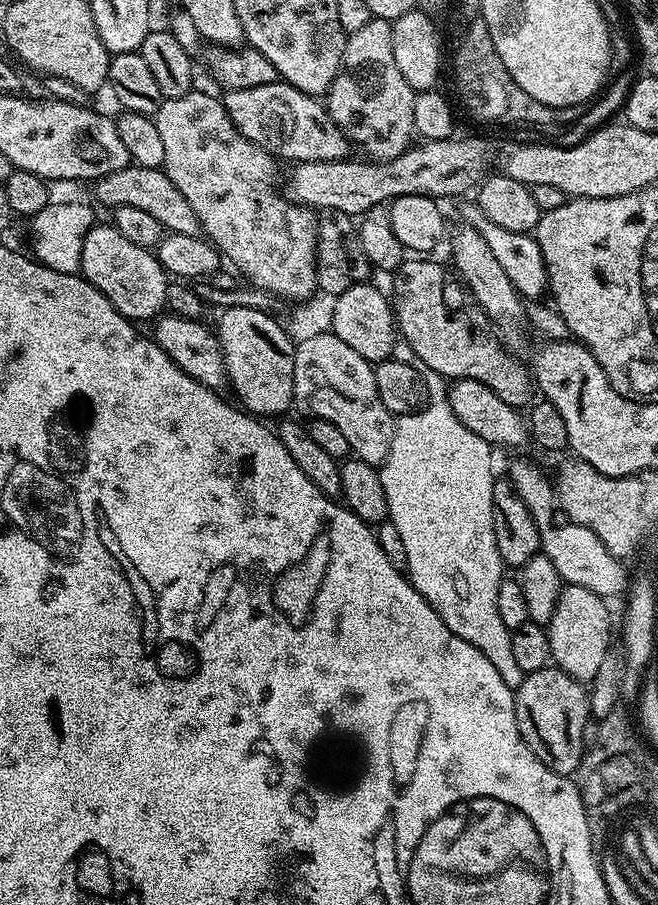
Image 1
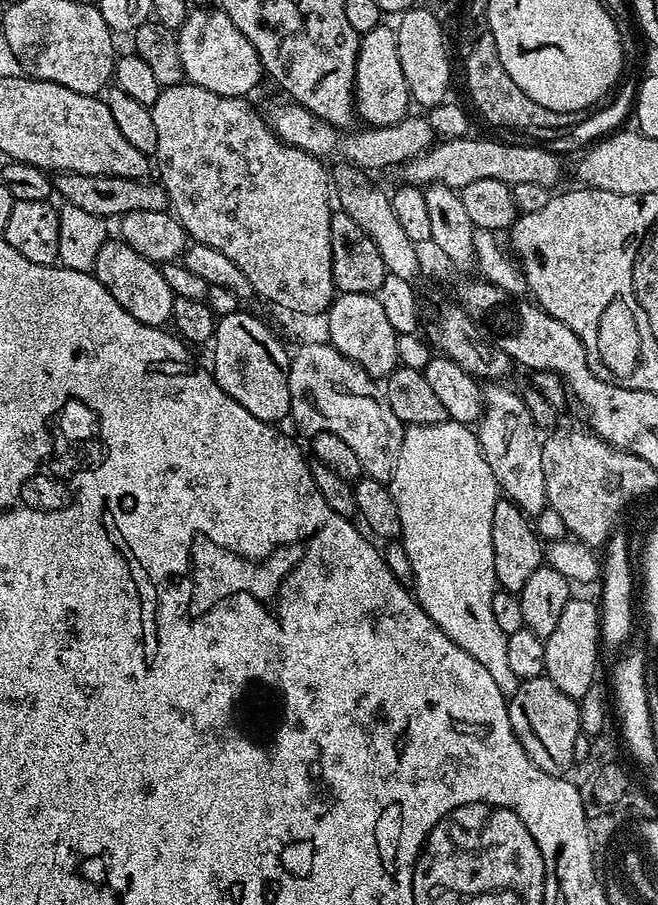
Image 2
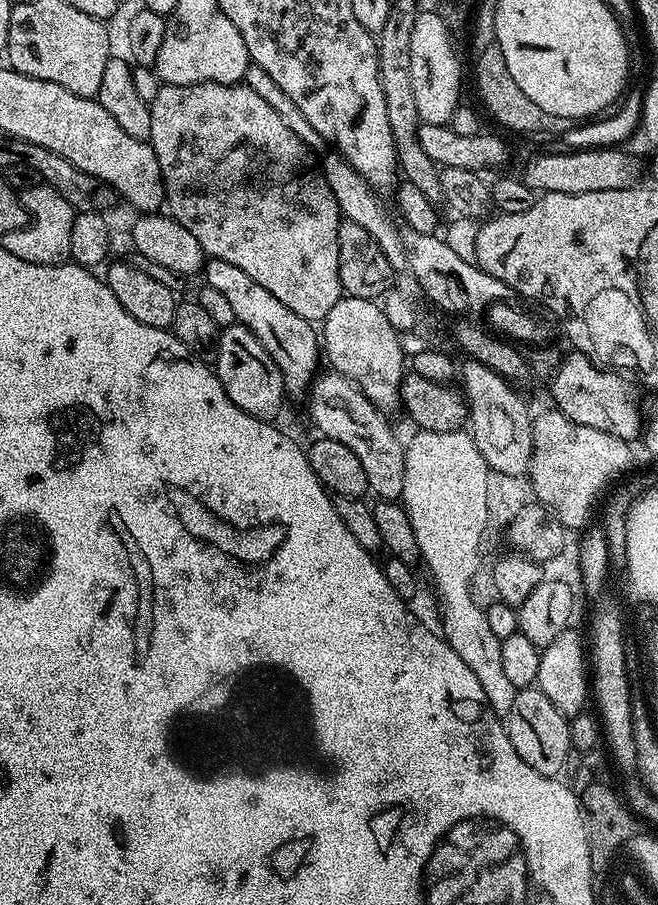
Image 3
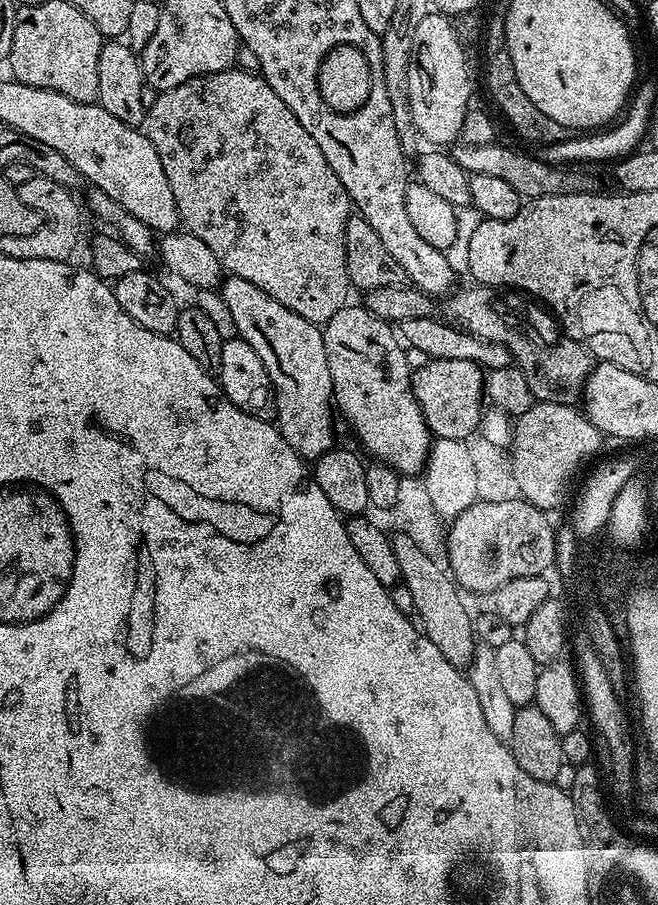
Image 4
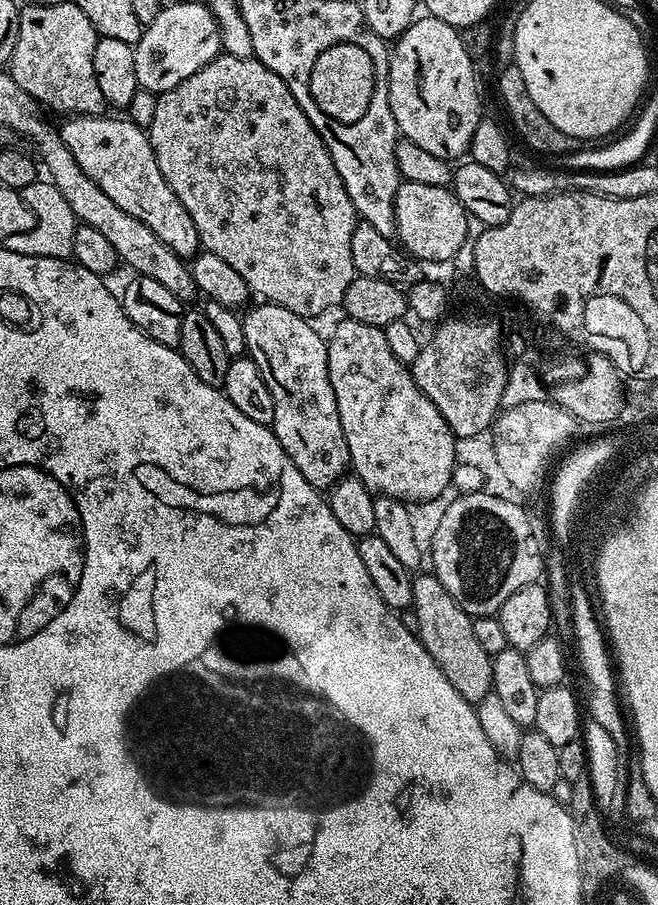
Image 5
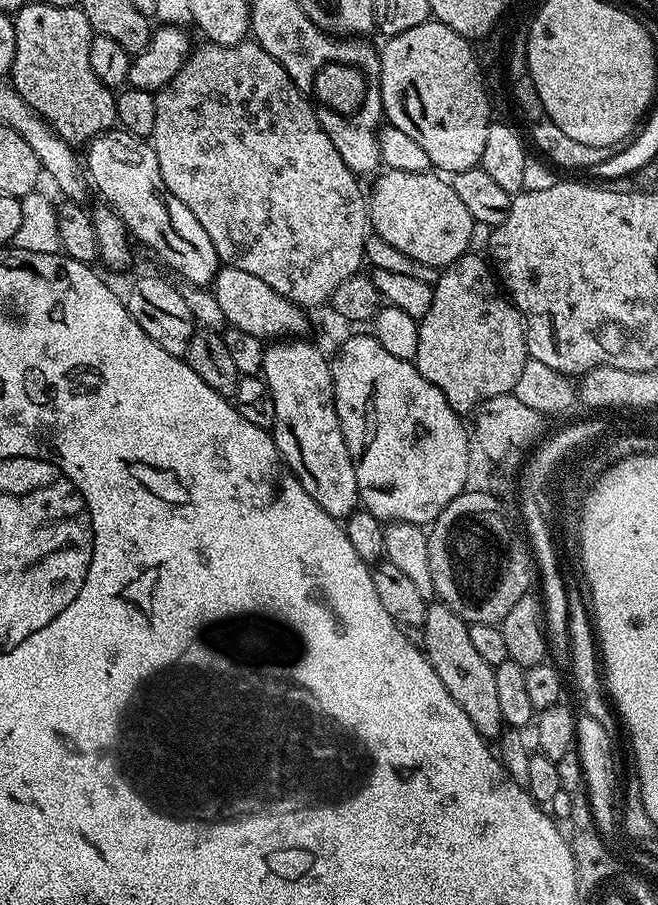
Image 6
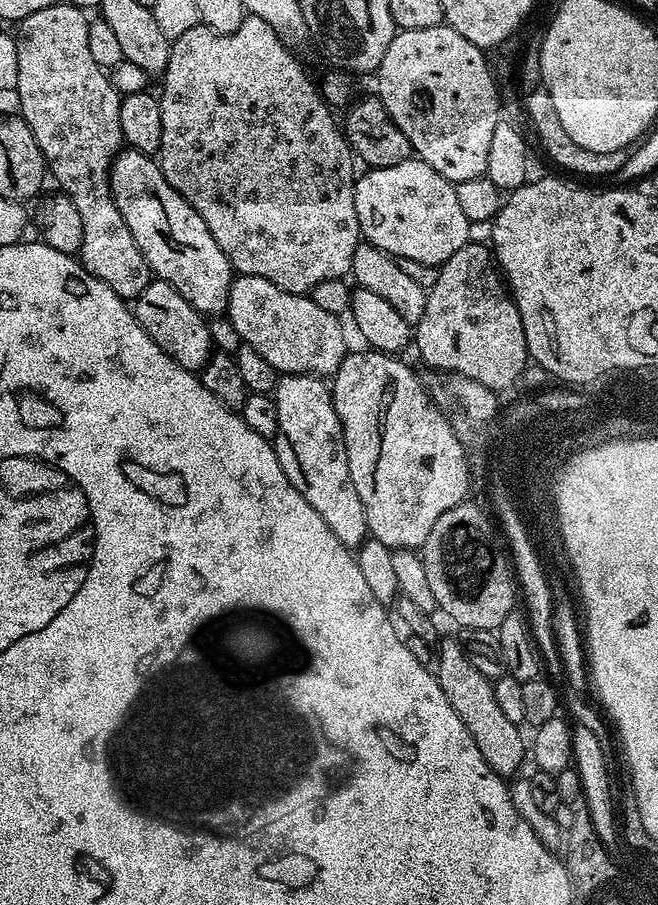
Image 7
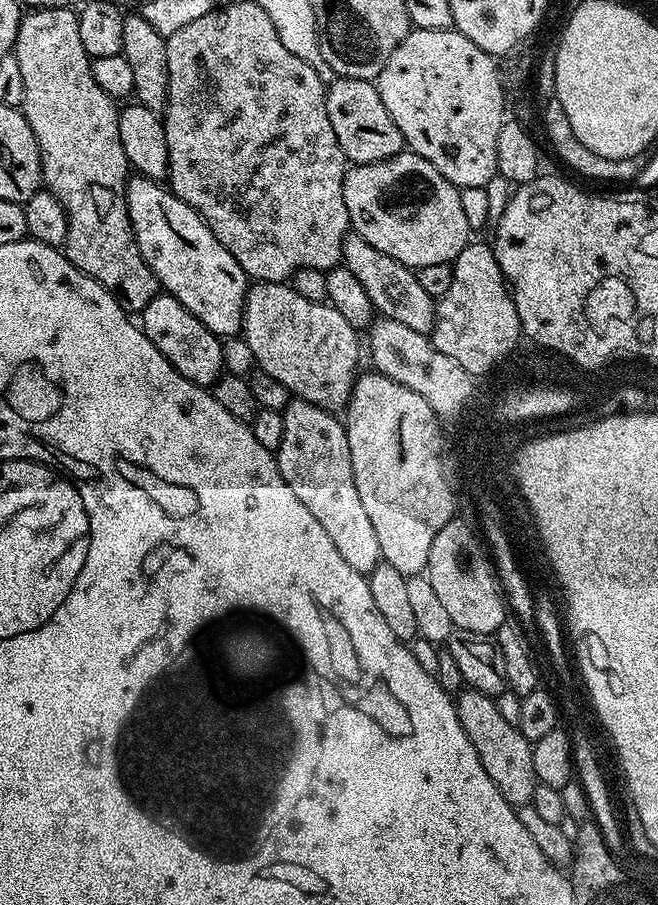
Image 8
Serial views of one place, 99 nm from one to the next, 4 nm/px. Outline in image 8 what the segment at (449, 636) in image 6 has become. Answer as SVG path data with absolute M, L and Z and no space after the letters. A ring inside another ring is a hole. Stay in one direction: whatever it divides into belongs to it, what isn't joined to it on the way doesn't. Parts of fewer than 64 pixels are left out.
M465 687L455 697L454 703L458 722L462 722L462 730L466 730L466 738L470 738L474 754L478 754L478 762L482 762L482 770L486 770L486 774L490 774L490 782L498 786L498 794L513 806L531 805L538 783L534 774L533 741L527 740L515 724L502 718L495 699L485 692Z

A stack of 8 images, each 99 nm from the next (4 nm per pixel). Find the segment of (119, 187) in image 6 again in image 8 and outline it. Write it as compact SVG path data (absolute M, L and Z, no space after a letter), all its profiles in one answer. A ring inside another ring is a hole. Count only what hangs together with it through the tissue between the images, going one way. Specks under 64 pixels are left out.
M136 174L128 181L128 217L132 219L132 229L138 242L138 250L156 275L161 289L169 296L176 296L206 330L221 338L239 337L244 326L244 300L250 287L250 277L238 266L234 254L214 238L210 226L186 202L179 200L163 183L147 180Z

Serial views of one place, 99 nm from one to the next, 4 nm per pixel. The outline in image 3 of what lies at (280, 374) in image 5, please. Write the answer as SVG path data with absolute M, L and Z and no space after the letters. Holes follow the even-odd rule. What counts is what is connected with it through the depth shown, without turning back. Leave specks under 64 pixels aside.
M209 259L205 263L202 276L208 279L205 280L207 287L222 290L223 296L230 301L236 323L245 324L250 334L254 334L254 338L258 338L258 342L266 346L266 354L274 358L274 366L278 366L282 374L285 389L289 393L307 393L318 375L316 363L322 360L322 344L318 339L317 329L316 332L312 329L315 328L313 321L294 314L294 310L289 310L287 306L282 306L282 302L278 302L278 298L274 298L270 290L258 286L258 282L250 278L250 274L242 274L242 270L238 270L238 266L233 266L230 262Z

